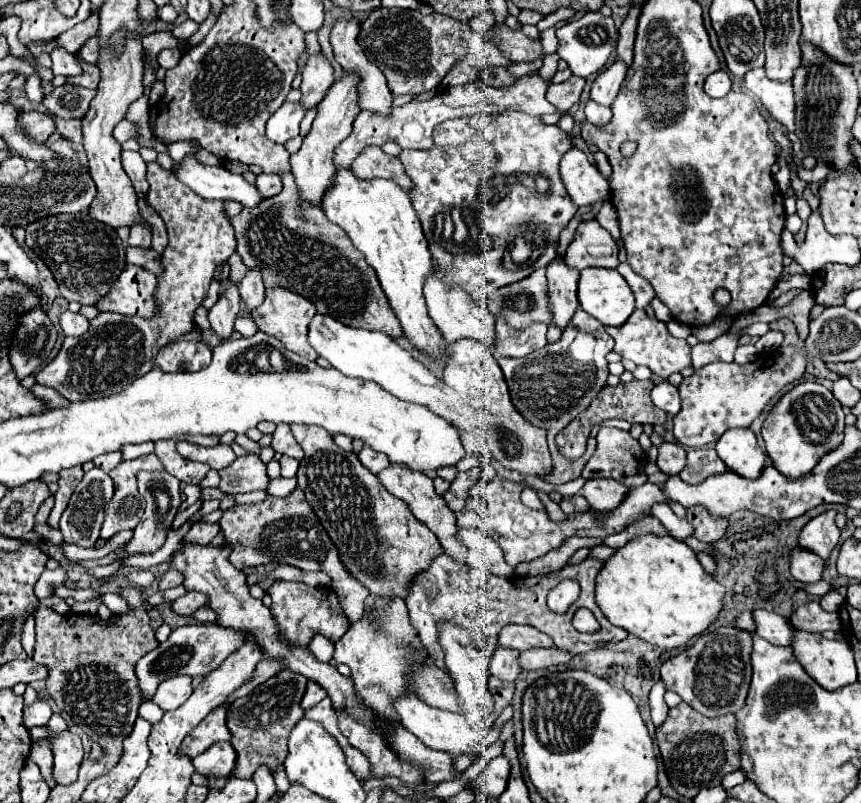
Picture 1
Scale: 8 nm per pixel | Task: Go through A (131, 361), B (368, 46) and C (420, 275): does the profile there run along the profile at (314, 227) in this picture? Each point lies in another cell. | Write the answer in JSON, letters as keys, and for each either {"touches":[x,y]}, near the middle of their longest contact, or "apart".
{"A":{"touches":[234,234]},"B":"apart","C":{"touches":[368,263]}}

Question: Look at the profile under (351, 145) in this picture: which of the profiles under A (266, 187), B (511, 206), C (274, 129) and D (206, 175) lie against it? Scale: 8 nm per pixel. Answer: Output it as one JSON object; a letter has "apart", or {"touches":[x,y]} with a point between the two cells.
{"A":"apart","B":{"touches":[518,111]},"C":"apart","D":"apart"}

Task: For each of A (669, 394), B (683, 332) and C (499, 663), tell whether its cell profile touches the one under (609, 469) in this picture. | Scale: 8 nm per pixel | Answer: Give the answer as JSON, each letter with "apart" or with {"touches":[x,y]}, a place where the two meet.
{"A":"apart","B":"apart","C":"apart"}

